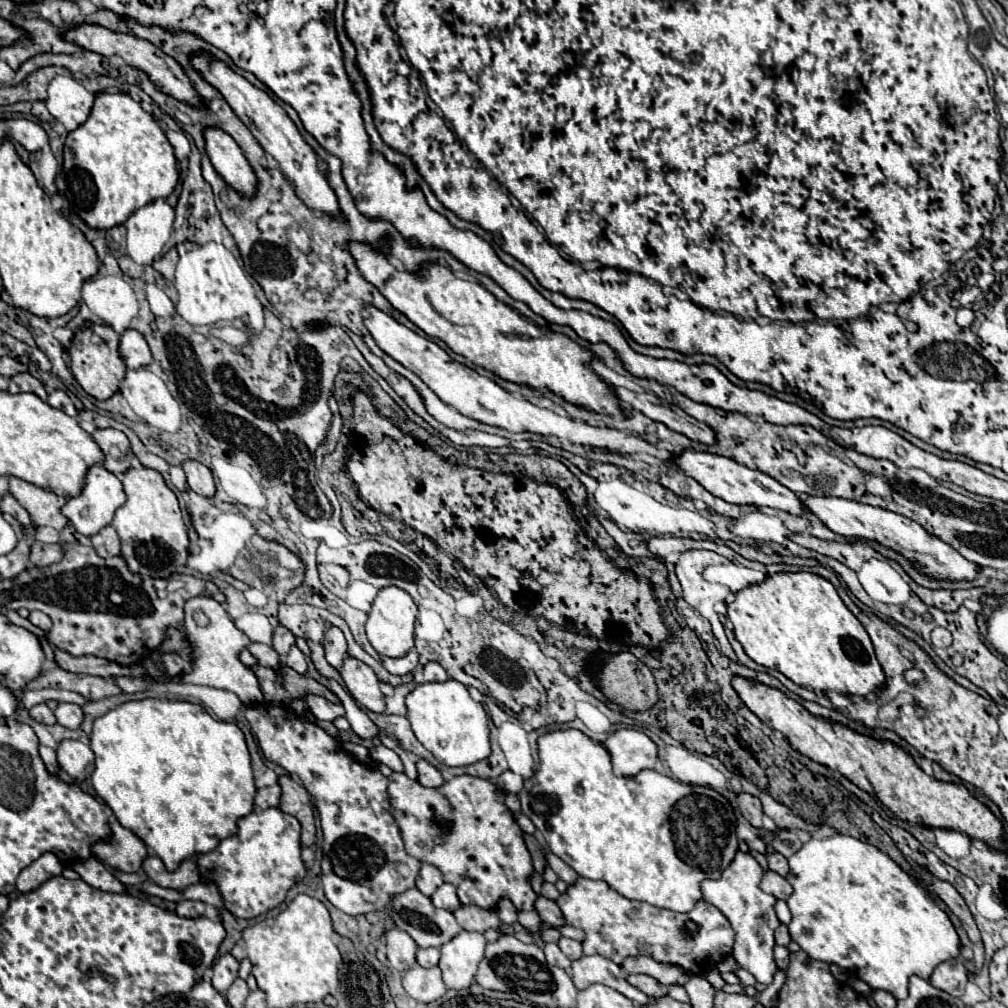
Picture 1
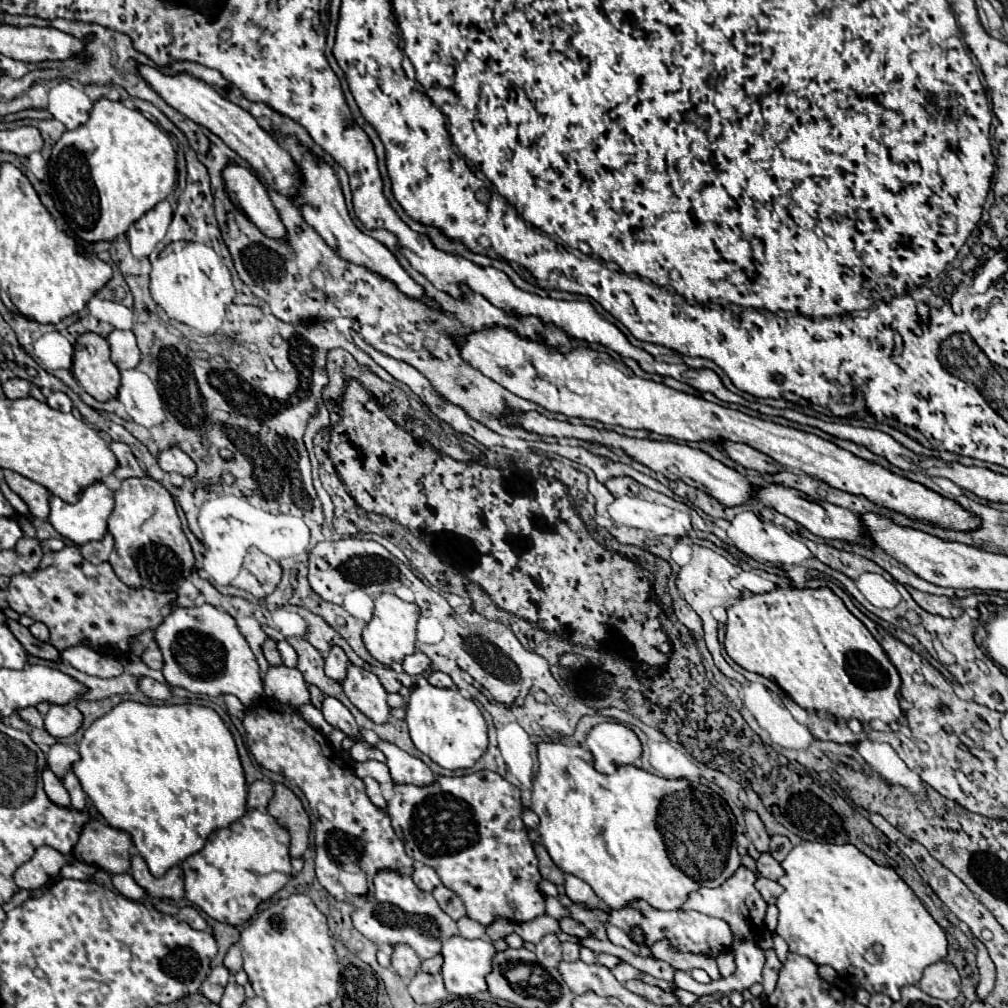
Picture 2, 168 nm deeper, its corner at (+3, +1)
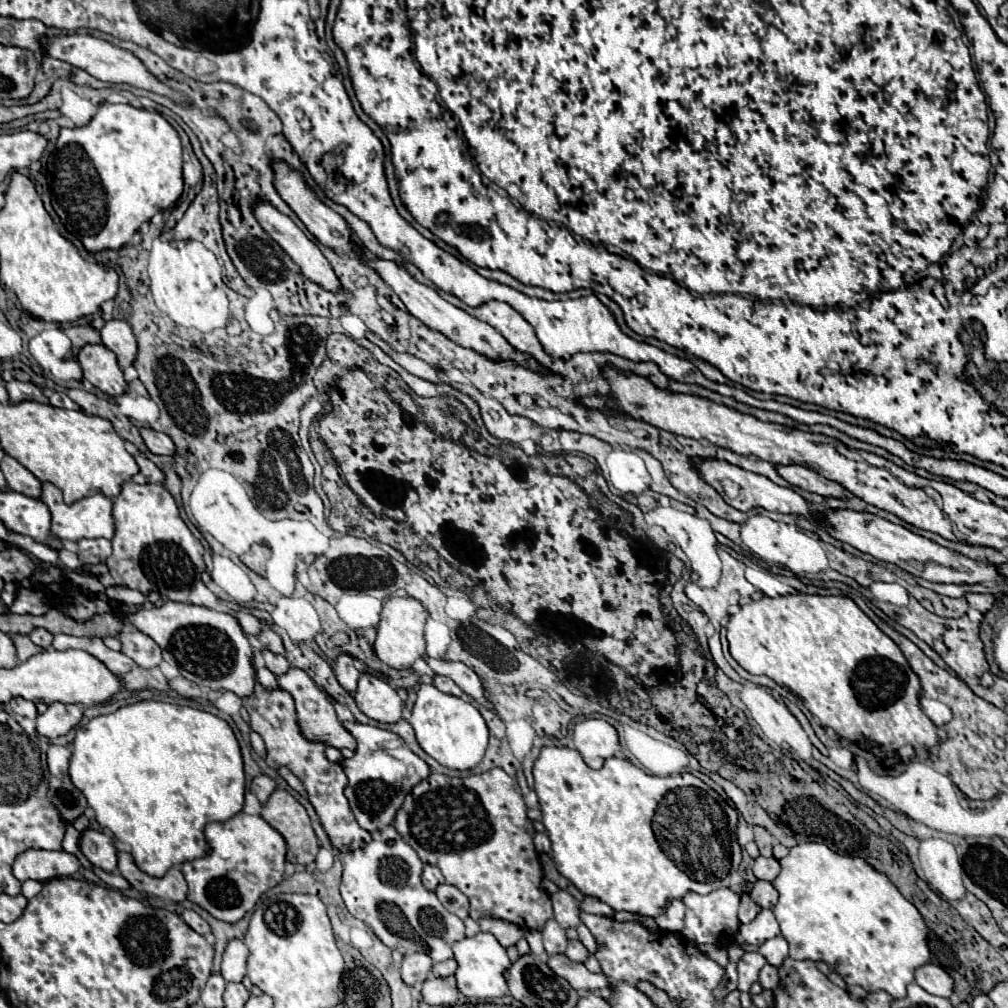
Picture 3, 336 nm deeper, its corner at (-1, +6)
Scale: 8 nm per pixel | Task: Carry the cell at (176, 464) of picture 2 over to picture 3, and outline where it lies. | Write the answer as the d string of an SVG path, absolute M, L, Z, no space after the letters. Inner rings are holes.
M141 428L141 436L153 454L159 454L159 456L173 456L175 454L175 444L167 434L155 432L151 428Z

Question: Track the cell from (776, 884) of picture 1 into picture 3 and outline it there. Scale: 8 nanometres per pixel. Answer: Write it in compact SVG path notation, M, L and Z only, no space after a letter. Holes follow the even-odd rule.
M757 880L753 884L753 890L751 890L751 898L761 906L761 908L773 908L777 904L777 898L779 898L779 892L775 890L775 886L771 882L765 882L765 880Z

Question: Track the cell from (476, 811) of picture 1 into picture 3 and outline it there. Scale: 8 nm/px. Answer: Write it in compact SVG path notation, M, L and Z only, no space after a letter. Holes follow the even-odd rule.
M491 768L483 774L465 778L449 778L443 774L431 774L419 782L405 798L403 806L395 814L393 822L399 836L417 852L423 864L435 864L441 868L445 882L457 886L471 902L469 916L501 918L517 924L519 928L541 930L543 924L553 918L549 896L541 890L541 862L533 846L533 822L527 818L527 806L521 796L521 788L515 778L505 770Z

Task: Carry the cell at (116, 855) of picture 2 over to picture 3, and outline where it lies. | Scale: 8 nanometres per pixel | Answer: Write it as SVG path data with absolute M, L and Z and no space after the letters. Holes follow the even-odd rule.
M87 828L81 834L79 848L83 856L93 864L99 866L107 872L113 872L117 868L117 848L113 844L113 836L101 832L101 830L91 830Z

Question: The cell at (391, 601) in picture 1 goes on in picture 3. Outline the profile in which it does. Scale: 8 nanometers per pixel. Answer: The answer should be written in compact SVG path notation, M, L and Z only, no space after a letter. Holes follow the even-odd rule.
M399 596L387 598L383 602L381 622L377 626L377 638L373 644L377 658L397 670L411 668L413 662L425 654L425 638L423 638L425 620L427 620L427 610L415 598L399 598Z

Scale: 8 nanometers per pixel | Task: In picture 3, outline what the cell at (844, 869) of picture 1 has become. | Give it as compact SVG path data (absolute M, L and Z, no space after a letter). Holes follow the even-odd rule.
M805 842L805 844L797 844L789 850L789 854L779 860L781 864L781 872L779 876L773 880L773 886L779 890L779 902L777 906L773 908L775 912L775 918L781 926L781 934L785 936L785 940L789 942L789 956L795 958L795 960L805 960L805 958L811 958L815 962L823 960L829 968L833 968L847 984L859 984L861 988L865 988L867 992L877 992L877 990L885 990L889 992L893 998L905 998L905 988L907 984L913 982L913 972L915 968L923 966L929 962L929 928L923 920L923 916L919 914L919 910L897 890L897 886L879 870L875 870L865 858L859 858L859 856L841 856L837 852L833 852L831 848L827 848L825 844L817 844L817 842Z

